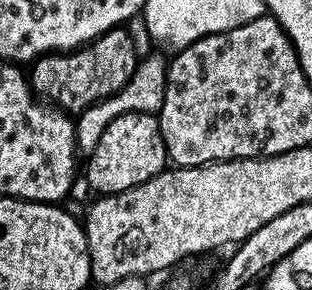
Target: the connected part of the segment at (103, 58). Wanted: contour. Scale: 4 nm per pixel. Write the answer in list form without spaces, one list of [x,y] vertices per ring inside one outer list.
[[[124,26],[113,27],[92,43],[68,53],[50,53],[33,60],[27,78],[34,96],[56,105],[66,113],[80,113],[100,99],[111,97],[131,81],[139,62],[137,43]]]

